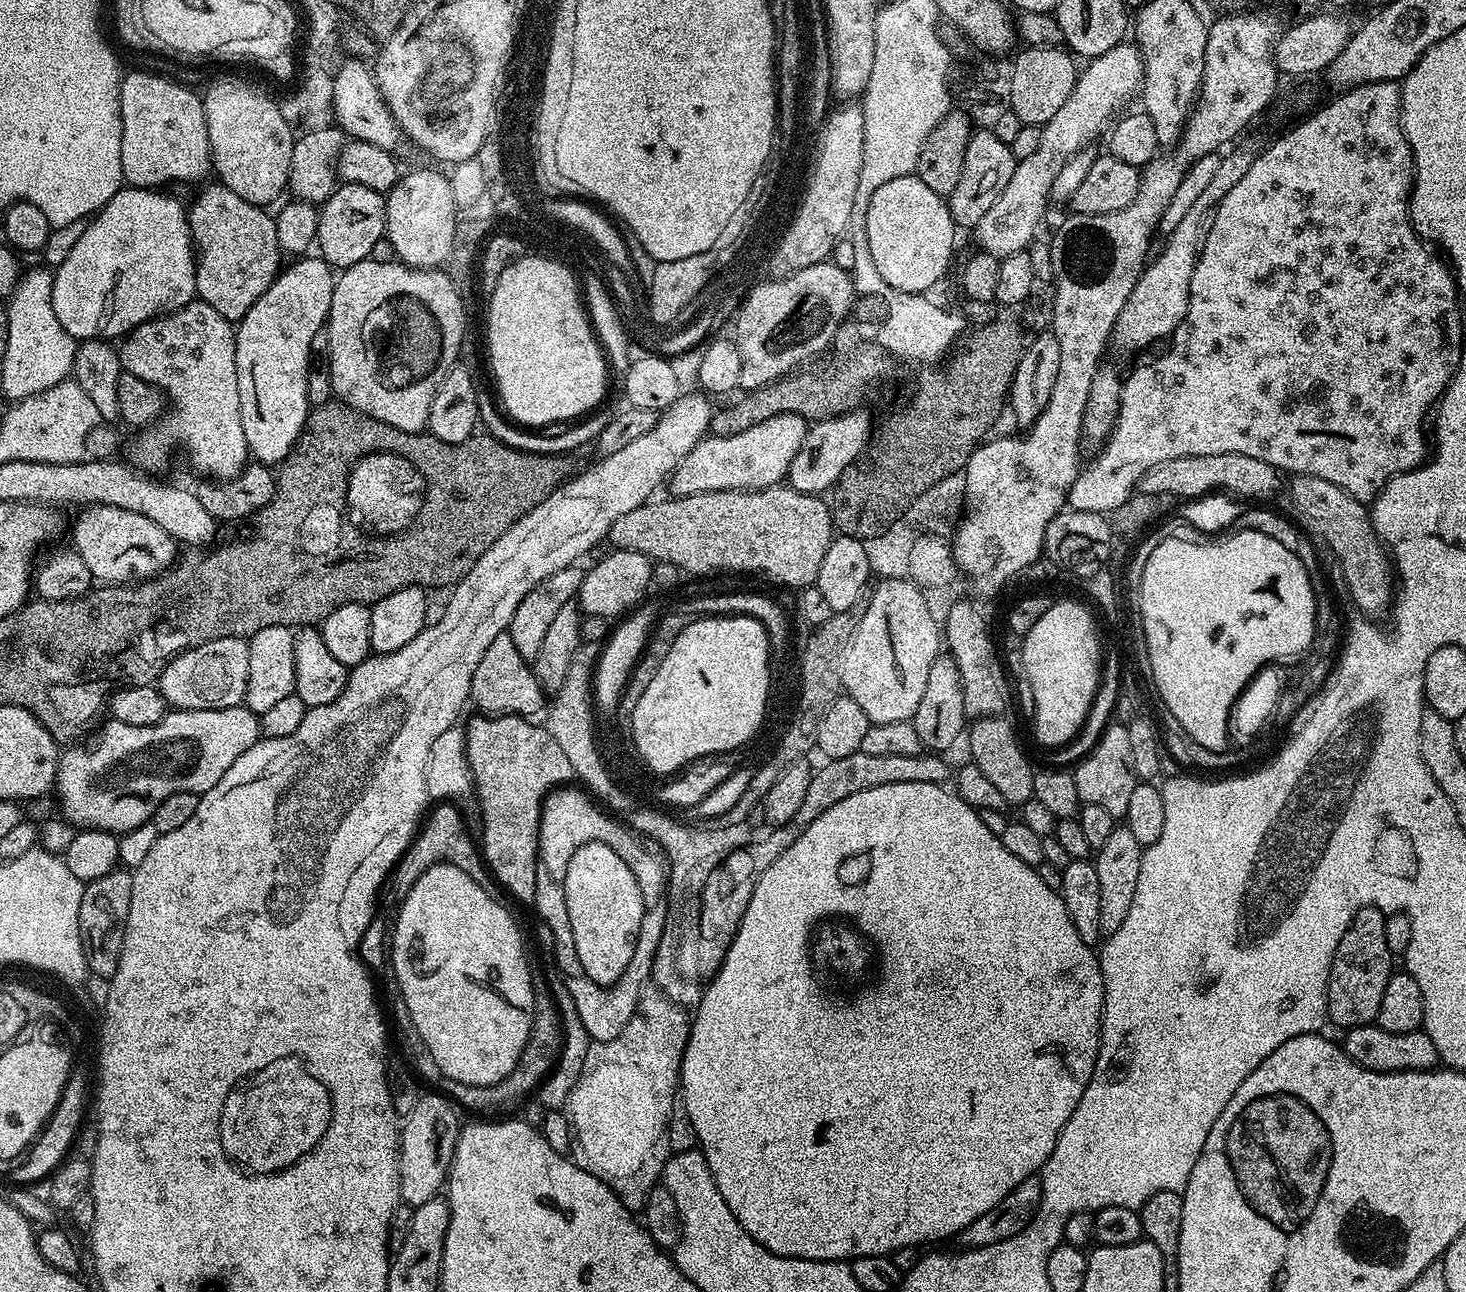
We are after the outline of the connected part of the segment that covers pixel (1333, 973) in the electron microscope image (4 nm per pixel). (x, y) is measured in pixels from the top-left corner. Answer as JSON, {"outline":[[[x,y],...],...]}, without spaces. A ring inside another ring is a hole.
{"outline":[[[1363,908],[1354,914],[1350,926],[1346,926],[1346,934],[1342,934],[1342,942],[1338,942],[1338,950],[1334,950],[1334,962],[1328,971],[1328,1020],[1336,1023],[1340,1030],[1357,1028],[1363,1024],[1373,1023],[1378,1014],[1378,1006],[1382,1006],[1382,994],[1386,991],[1386,982],[1394,971],[1394,953],[1386,946],[1385,913],[1378,908]]]}

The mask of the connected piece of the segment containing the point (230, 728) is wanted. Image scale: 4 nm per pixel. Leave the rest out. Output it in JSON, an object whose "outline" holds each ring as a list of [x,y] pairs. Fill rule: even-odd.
{"outline":[[[246,706],[239,708],[219,708],[218,710],[168,710],[165,711],[162,719],[154,726],[126,726],[122,722],[114,719],[107,721],[108,725],[100,732],[100,737],[93,744],[88,744],[85,748],[76,748],[80,746],[72,746],[61,755],[60,765],[56,771],[56,782],[54,785],[54,796],[58,801],[58,812],[64,820],[75,826],[77,829],[97,828],[103,832],[111,832],[113,834],[123,834],[134,830],[143,824],[149,823],[154,814],[154,810],[158,810],[158,805],[165,798],[170,798],[170,794],[178,794],[179,792],[195,792],[203,794],[209,792],[210,789],[218,782],[218,778],[222,778],[222,774],[226,774],[226,770],[230,770],[230,766],[234,766],[234,762],[246,750],[250,750],[250,746],[254,746],[256,741],[261,739],[260,718],[257,713],[250,711]]]}

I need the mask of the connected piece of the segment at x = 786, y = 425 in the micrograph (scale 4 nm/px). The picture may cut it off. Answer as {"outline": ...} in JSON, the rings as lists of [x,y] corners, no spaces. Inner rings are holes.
{"outline":[[[778,414],[742,430],[742,434],[729,436],[705,435],[694,450],[682,458],[682,462],[670,477],[672,496],[693,496],[703,492],[759,492],[777,487],[787,477],[790,462],[806,438],[809,421],[798,414]]]}

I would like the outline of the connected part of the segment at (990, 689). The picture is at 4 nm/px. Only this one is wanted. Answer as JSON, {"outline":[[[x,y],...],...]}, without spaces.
{"outline":[[[968,600],[950,605],[948,617],[942,620],[942,640],[954,658],[958,674],[962,678],[965,717],[1001,715],[1008,704],[1008,676],[1000,665],[996,644],[988,633],[988,624],[984,621],[983,614]]]}

